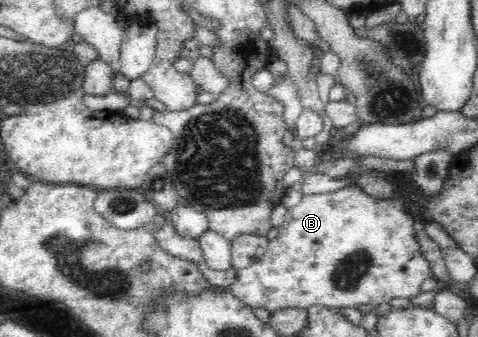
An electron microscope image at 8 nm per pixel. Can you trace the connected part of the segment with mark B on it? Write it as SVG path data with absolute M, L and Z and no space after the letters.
M341 188L340 190L334 190L334 192L324 192L324 194L303 195L297 205L287 210L284 221L278 228L277 237L269 240L262 258L237 271L231 290L233 290L234 296L242 300L242 303L250 307L252 311L257 308L265 308L271 314L290 307L307 310L310 306L320 305L339 312L340 309L358 309L359 306L367 304L374 307L380 306L389 303L394 298L411 300L422 293L422 284L426 281L426 278L431 276L430 263L424 258L423 254L420 254L420 245L416 242L415 228L412 228L415 220L416 218L412 216L412 212L400 200L374 200L372 196L366 196L360 188Z

